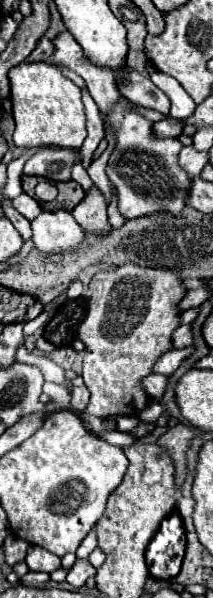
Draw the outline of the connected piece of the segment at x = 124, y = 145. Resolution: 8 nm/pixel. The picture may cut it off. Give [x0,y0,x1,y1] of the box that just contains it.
[106,97,190,219]

